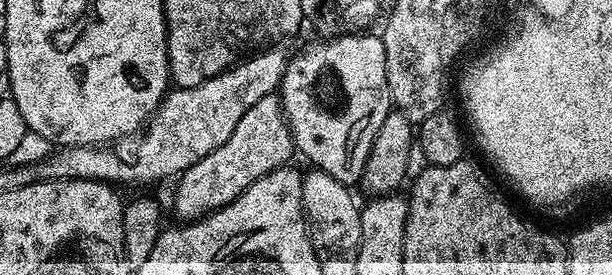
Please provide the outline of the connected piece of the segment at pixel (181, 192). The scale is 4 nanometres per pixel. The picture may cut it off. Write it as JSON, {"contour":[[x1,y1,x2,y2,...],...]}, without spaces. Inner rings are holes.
{"contour":[[278,93,261,96,261,100,257,100,257,104,253,104,253,108,249,108,249,112,245,112,245,116,237,120,237,128,233,128,233,136,229,136,229,140,225,140,221,148,213,148,209,156,197,160,197,164,193,164,178,175,174,183,176,184,175,214,179,217,176,219,194,222,197,218,203,218,206,214,212,214,214,210,228,206,230,202,237,200,237,196,241,196,241,192,245,192,245,188,249,188,249,184,261,180,261,176,269,172,280,170,282,166,288,165,292,161,291,154,295,153,295,142,291,139,291,130,287,126,287,117,283,114,283,104,279,101]]}

